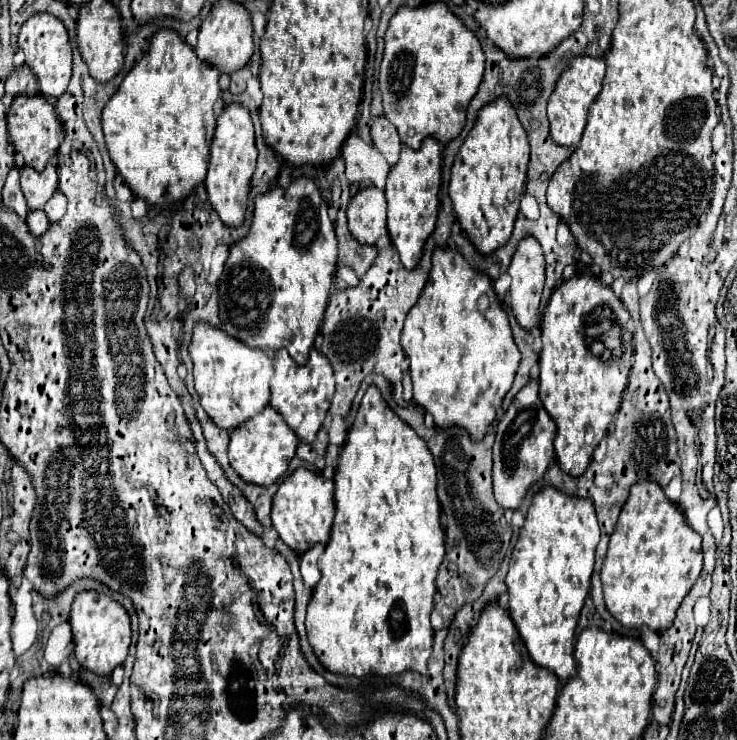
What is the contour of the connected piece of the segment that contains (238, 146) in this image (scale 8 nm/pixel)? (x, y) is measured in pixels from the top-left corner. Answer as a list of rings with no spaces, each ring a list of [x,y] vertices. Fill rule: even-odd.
[[[229,103],[217,115],[215,135],[211,141],[209,169],[207,169],[207,177],[205,177],[207,199],[209,199],[211,207],[219,213],[219,217],[225,225],[237,227],[243,221],[249,183],[251,183],[251,175],[255,171],[255,161],[257,161],[255,131],[253,131],[249,109],[245,109],[239,103]]]

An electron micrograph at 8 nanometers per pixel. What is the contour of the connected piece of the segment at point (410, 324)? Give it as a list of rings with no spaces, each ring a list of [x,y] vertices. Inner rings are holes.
[[[437,247],[431,261],[433,267],[429,271],[427,285],[423,287],[419,301],[407,313],[405,327],[401,331],[401,345],[411,361],[409,371],[413,379],[413,399],[433,415],[439,427],[449,427],[455,423],[465,427],[473,439],[483,439],[487,425],[495,419],[505,393],[511,389],[521,353],[513,341],[507,313],[493,291],[491,279],[485,273],[477,273],[465,261],[459,249]],[[481,295],[487,295],[487,309],[479,309]]]

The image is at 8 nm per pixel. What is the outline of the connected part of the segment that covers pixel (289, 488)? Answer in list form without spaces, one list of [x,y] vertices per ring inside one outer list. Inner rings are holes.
[[[295,469],[277,489],[273,497],[271,521],[273,529],[279,533],[281,541],[289,545],[299,555],[311,549],[315,543],[327,543],[333,523],[335,503],[333,503],[333,481],[321,473],[309,469]]]

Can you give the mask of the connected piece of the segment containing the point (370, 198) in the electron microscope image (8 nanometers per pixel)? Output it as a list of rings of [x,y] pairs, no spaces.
[[[365,187],[349,203],[347,209],[349,231],[365,245],[377,245],[387,235],[385,227],[385,195],[381,189]]]

